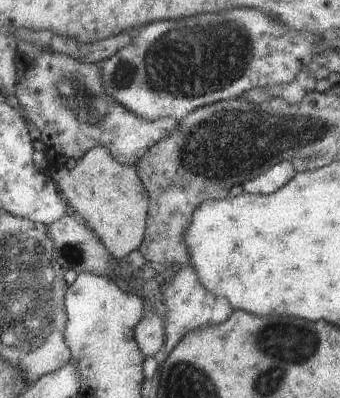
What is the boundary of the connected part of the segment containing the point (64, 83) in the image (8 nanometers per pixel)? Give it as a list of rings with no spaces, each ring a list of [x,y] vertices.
[[[49,47],[41,48],[39,56],[31,58],[25,54],[18,55],[18,81],[15,94],[20,102],[18,109],[22,117],[33,125],[33,128],[41,132],[42,142],[44,143],[45,157],[49,160],[51,168],[63,168],[69,160],[81,160],[96,146],[107,147],[120,163],[133,167],[153,146],[171,136],[181,122],[172,118],[158,118],[157,120],[145,120],[125,106],[119,104],[115,98],[107,94],[103,88],[103,69],[102,65],[79,62],[71,56],[59,54]]]

